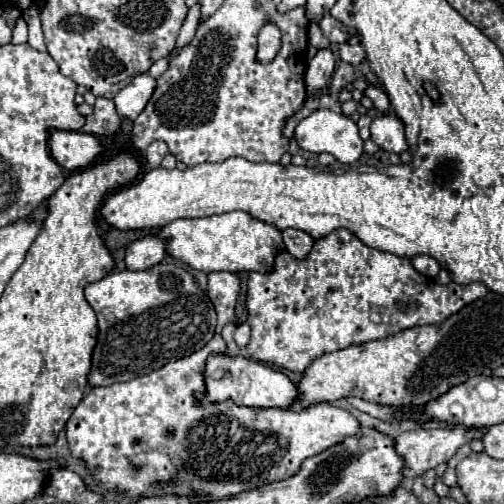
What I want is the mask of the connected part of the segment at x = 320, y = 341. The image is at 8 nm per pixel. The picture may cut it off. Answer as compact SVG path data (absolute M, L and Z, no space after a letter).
M338 228L324 238L314 242L312 252L304 260L292 258L288 252L276 256L276 268L270 274L250 272L246 306L248 306L248 324L252 328L252 340L246 346L248 354L254 360L270 364L278 370L304 372L304 368L318 356L334 350L348 348L350 344L364 344L370 340L380 340L402 332L412 326L440 324L466 304L484 298L488 288L482 282L474 284L446 284L440 286L436 280L418 274L410 258L388 254L376 248L366 246L350 230Z

